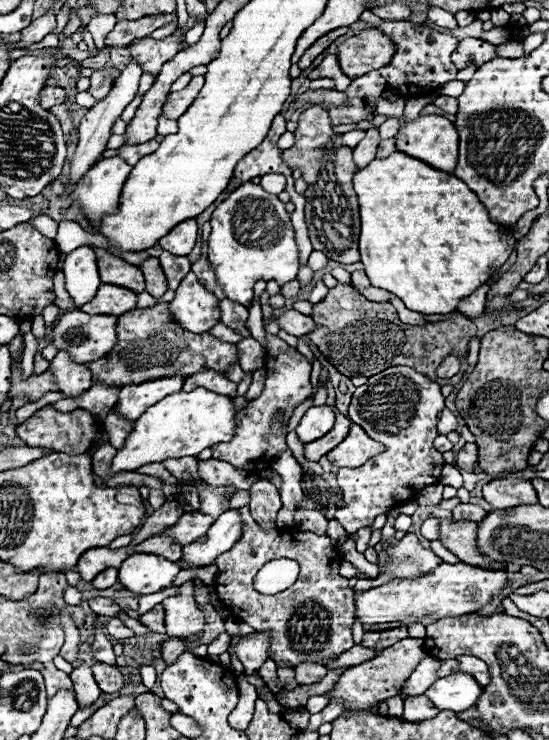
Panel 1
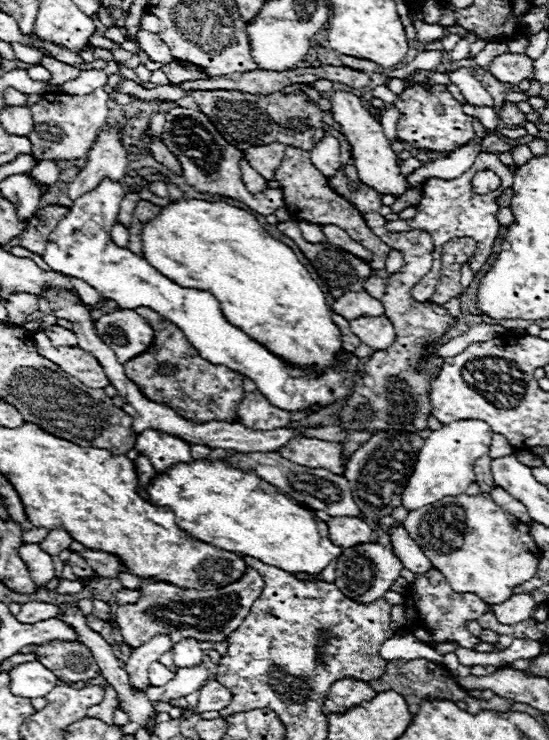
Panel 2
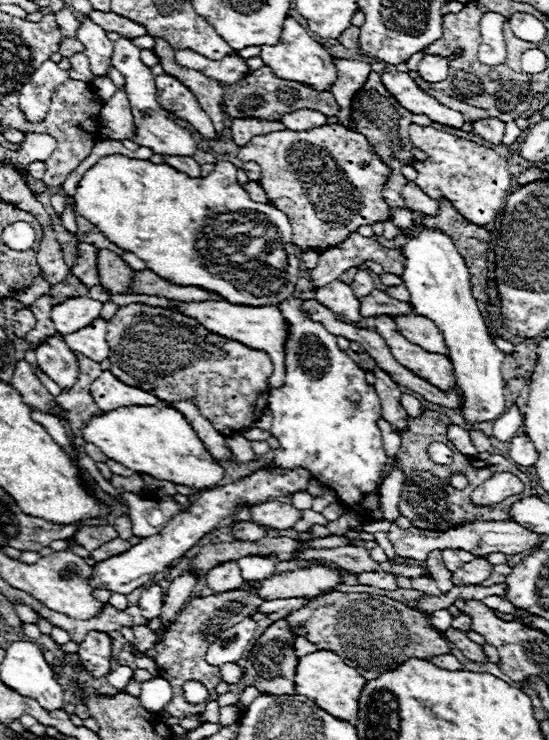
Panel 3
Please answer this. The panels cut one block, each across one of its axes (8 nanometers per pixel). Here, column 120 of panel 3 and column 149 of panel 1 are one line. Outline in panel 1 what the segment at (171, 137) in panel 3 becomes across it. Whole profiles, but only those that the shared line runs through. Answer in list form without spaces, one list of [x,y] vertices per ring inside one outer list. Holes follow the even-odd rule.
[[[176,32],[164,40],[152,40],[152,38],[142,38],[138,42],[132,42],[130,56],[136,60],[144,72],[150,72],[154,78],[160,74],[160,68],[166,60],[176,56],[180,52],[180,44],[184,40],[176,36]]]

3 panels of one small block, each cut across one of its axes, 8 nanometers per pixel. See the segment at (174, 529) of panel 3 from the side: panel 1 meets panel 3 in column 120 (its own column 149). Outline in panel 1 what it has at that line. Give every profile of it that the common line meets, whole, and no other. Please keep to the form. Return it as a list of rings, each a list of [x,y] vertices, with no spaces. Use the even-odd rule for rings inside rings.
[[[132,554],[118,570],[124,588],[136,594],[154,594],[172,586],[180,566],[156,554]]]

